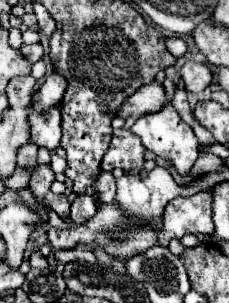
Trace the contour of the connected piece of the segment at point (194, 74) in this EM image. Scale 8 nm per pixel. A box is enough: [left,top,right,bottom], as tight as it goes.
[180,62,212,92]

